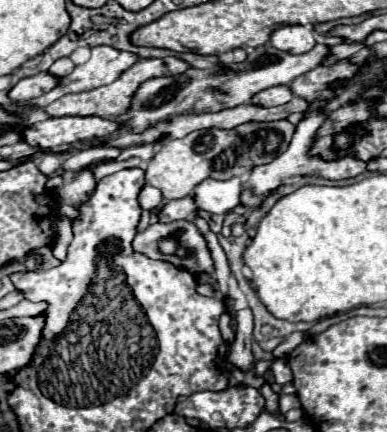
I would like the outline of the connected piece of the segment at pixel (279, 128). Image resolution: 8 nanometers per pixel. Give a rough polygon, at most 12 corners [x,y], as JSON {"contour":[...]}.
{"contour":[[289,120],[197,130],[169,140],[145,170],[165,200],[207,178],[273,162]]}

